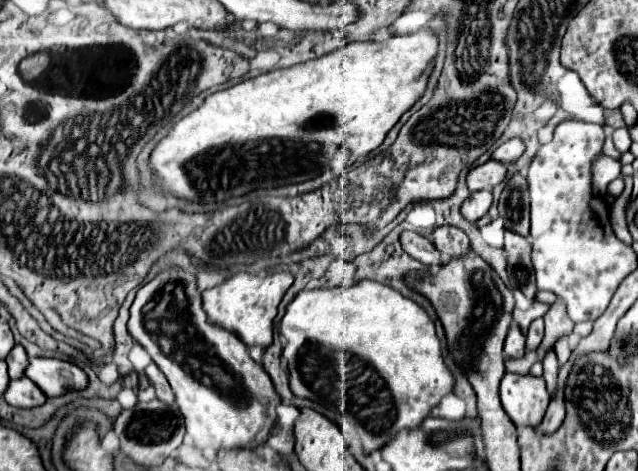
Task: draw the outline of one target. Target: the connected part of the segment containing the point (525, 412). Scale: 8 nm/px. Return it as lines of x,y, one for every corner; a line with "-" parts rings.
507,372
501,380
501,404
517,428
537,426
549,406
545,380
531,374
513,376

